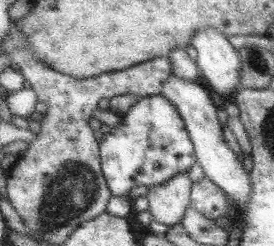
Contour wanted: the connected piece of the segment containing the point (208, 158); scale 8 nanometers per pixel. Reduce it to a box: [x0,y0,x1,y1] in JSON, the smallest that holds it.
[159,75,252,211]

